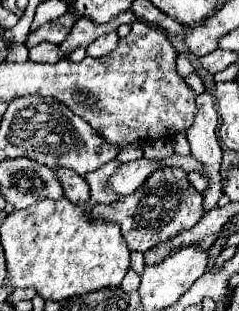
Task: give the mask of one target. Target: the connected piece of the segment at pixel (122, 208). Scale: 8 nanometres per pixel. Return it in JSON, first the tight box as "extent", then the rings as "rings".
{"extent":[91,166,201,252],"rings":[[[165,166],[161,170],[155,170],[133,194],[123,196],[111,204],[93,206],[91,218],[119,224],[123,228],[123,236],[129,244],[129,250],[147,252],[157,244],[171,240],[175,234],[189,230],[201,220],[201,194],[193,190],[185,170],[177,166]]]}

